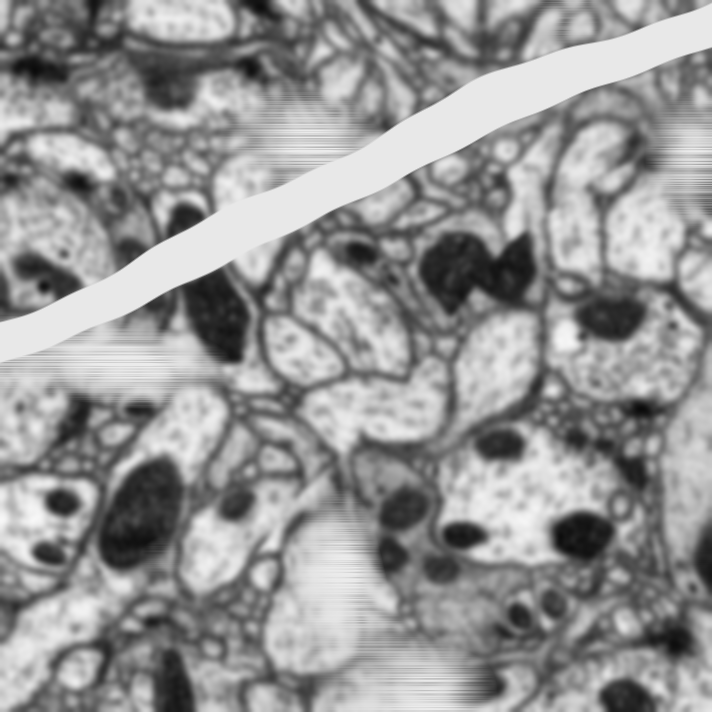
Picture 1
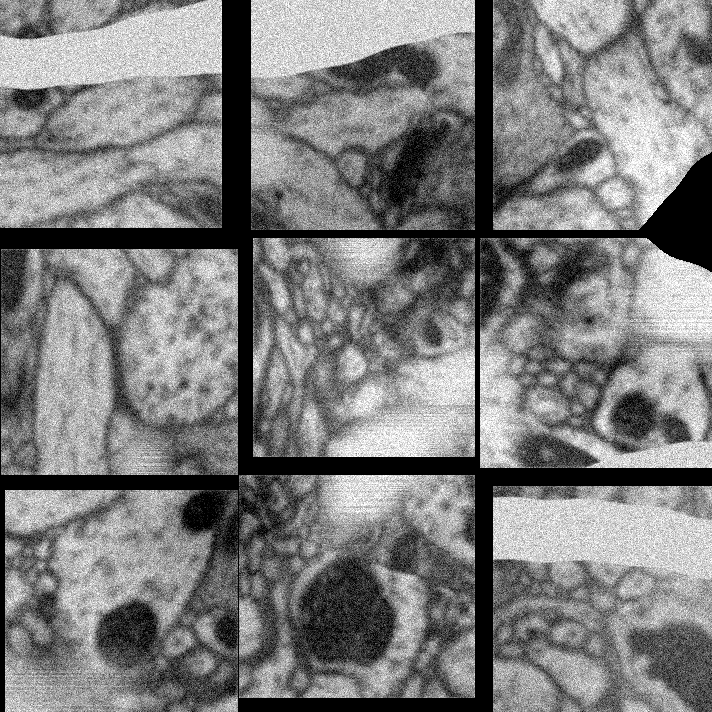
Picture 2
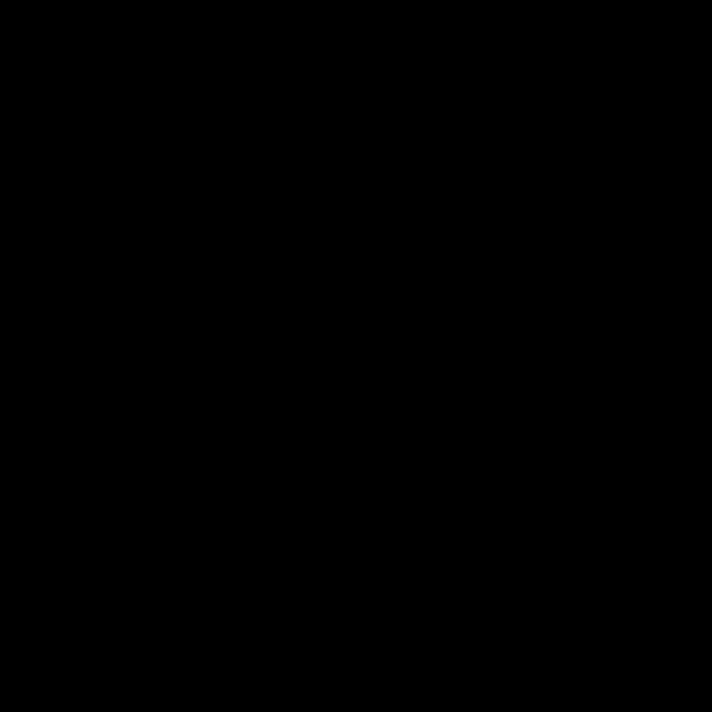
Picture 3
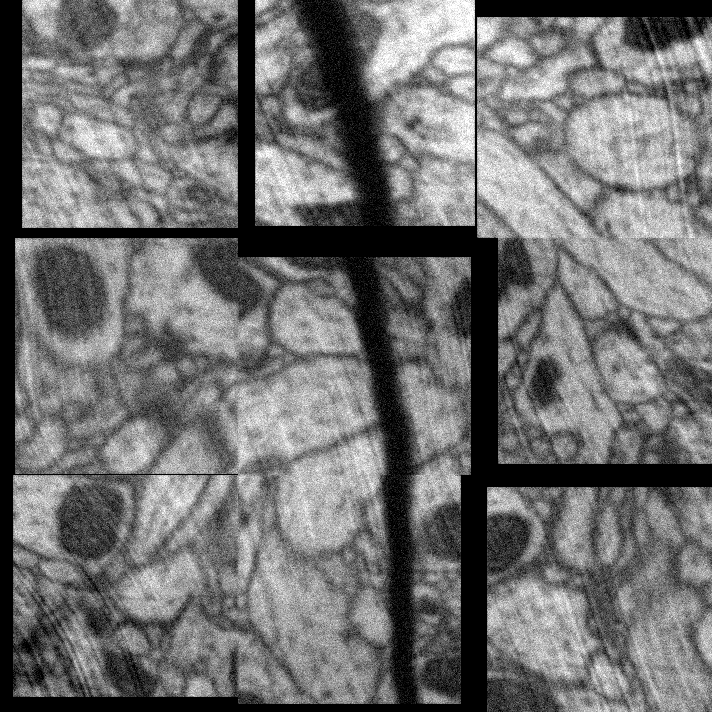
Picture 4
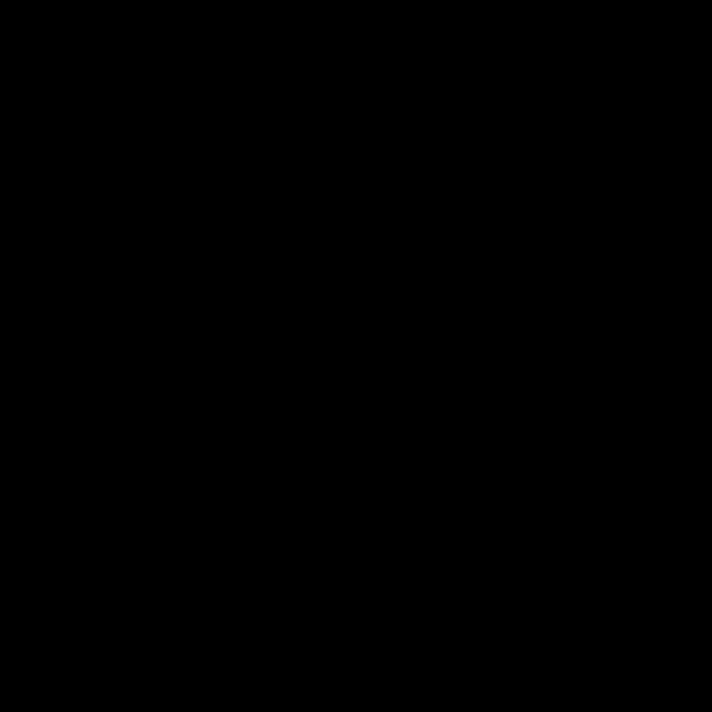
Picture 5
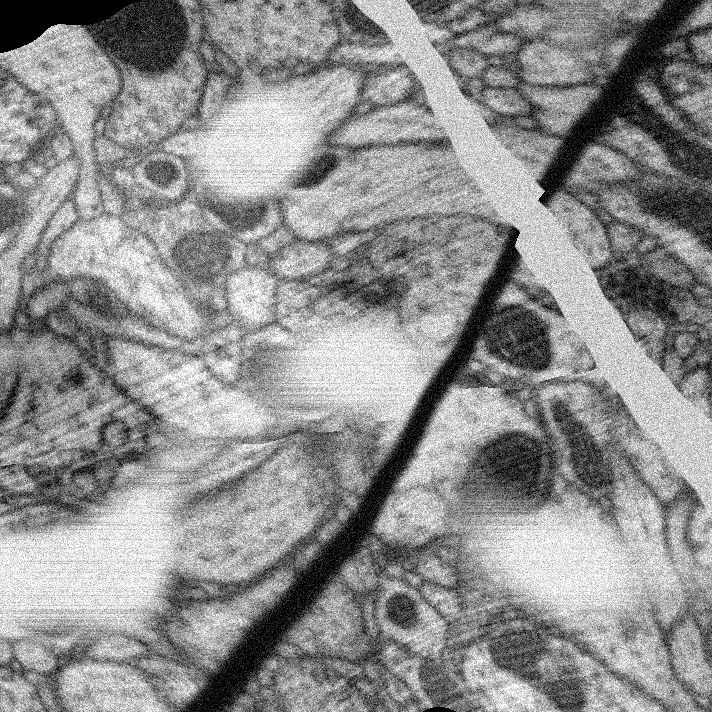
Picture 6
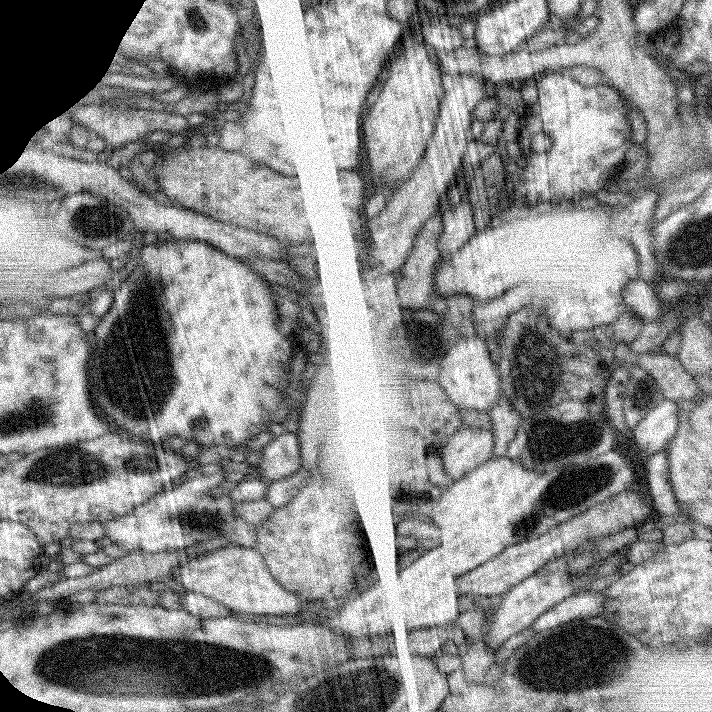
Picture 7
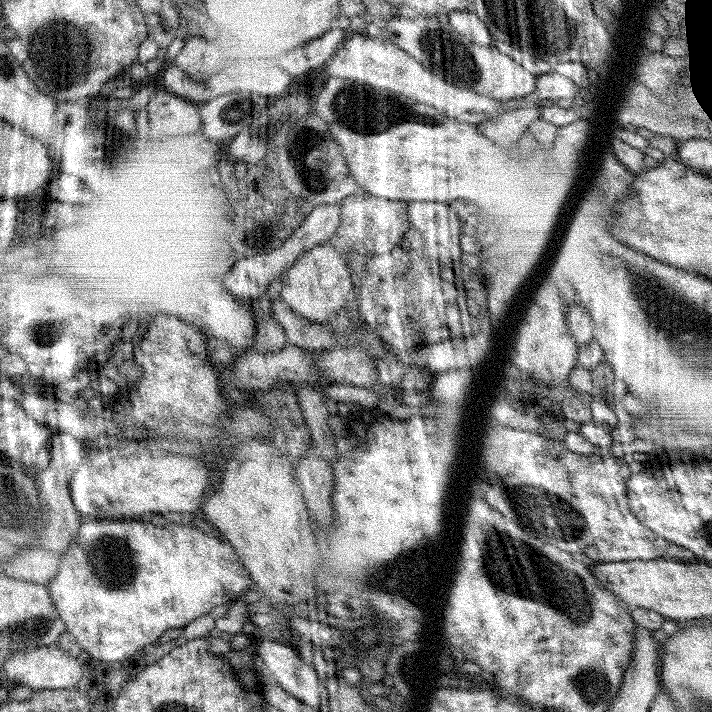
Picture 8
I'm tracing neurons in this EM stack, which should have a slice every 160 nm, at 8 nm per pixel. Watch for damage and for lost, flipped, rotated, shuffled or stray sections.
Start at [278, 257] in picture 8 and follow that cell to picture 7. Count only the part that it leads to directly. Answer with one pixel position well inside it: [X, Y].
[506, 421]

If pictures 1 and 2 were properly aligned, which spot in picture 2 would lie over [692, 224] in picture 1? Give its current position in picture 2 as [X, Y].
[41, 291]

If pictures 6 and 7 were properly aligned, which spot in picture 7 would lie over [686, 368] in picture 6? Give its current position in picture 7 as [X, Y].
[60, 532]

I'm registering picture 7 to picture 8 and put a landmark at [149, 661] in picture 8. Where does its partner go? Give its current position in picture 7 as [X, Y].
[251, 45]

